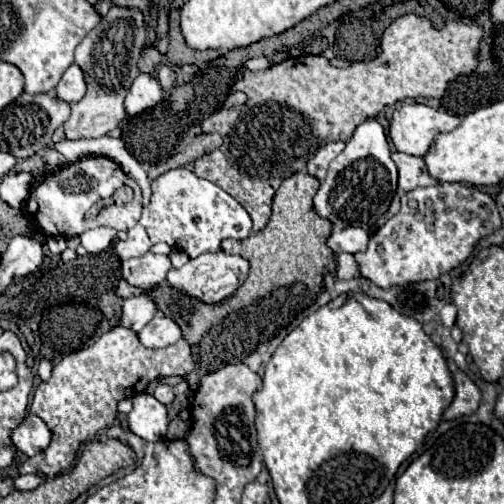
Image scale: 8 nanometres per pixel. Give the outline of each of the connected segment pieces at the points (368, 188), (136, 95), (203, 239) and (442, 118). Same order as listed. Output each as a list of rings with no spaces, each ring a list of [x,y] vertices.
[[[377,120],[361,122],[347,140],[343,152],[329,164],[327,178],[321,182],[313,198],[313,210],[327,218],[335,228],[369,228],[377,218],[385,216],[397,190],[397,168],[391,160],[389,142]]]
[[[139,74],[133,80],[133,86],[125,98],[127,114],[141,114],[147,108],[153,108],[163,98],[163,90],[159,86],[159,80],[153,74]]]
[[[175,168],[151,182],[151,200],[143,206],[139,222],[127,230],[127,240],[119,240],[115,250],[121,260],[143,256],[157,242],[179,248],[197,258],[205,252],[217,252],[225,238],[243,240],[251,234],[251,218],[245,208],[213,182],[195,176],[189,168]]]
[[[401,104],[393,112],[389,138],[399,152],[425,156],[433,138],[441,132],[451,132],[459,126],[459,118],[451,116],[443,110],[433,110],[425,104]]]

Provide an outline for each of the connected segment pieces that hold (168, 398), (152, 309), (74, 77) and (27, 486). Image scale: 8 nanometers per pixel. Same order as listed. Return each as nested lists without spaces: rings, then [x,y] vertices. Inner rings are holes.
[[[159,384],[159,386],[155,388],[153,396],[155,396],[159,402],[163,402],[163,404],[171,404],[173,398],[175,398],[175,392],[173,392],[173,388],[171,388],[169,384]]]
[[[149,296],[127,298],[123,302],[121,326],[139,332],[147,322],[151,322],[151,318],[155,316],[155,312],[157,312],[157,306],[155,306],[155,302]]]
[[[71,64],[63,78],[59,80],[57,88],[55,88],[55,94],[59,100],[63,102],[79,102],[83,96],[85,96],[85,80],[83,80],[83,72],[77,64]]]
[[[19,474],[13,478],[13,486],[15,490],[33,490],[41,484],[43,480],[37,474]]]

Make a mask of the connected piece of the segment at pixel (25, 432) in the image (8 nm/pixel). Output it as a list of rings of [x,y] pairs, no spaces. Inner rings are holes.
[[[29,414],[11,434],[15,448],[27,456],[35,456],[49,446],[51,432],[45,428],[45,422],[39,416]]]

